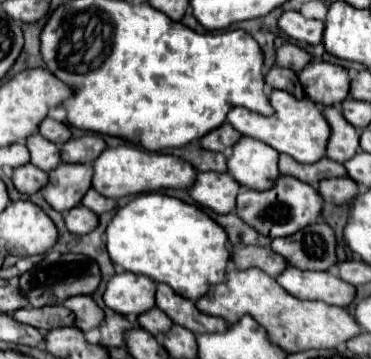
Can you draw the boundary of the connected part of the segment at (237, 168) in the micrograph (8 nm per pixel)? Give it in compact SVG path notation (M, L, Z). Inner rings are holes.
M242 136L232 146L232 156L226 160L228 174L242 186L252 190L268 190L278 172L278 152L264 142Z

